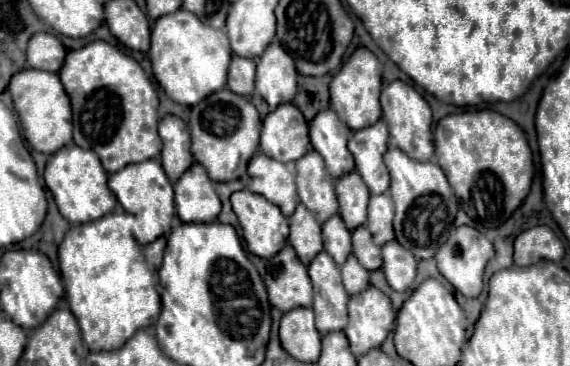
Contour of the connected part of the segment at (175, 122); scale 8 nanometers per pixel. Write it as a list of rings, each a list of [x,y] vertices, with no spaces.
[[[166,115],[160,121],[158,133],[164,143],[160,161],[164,165],[164,171],[168,173],[168,179],[172,183],[176,183],[180,179],[180,175],[188,169],[188,165],[192,165],[188,125],[176,115]]]

